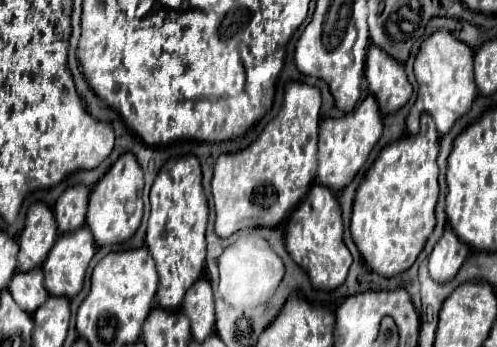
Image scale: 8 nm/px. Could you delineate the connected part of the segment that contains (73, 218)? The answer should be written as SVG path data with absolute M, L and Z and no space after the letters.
M73 186L67 188L55 206L55 218L59 234L73 232L83 226L85 214L87 214L87 202L89 202L89 188L85 186Z

